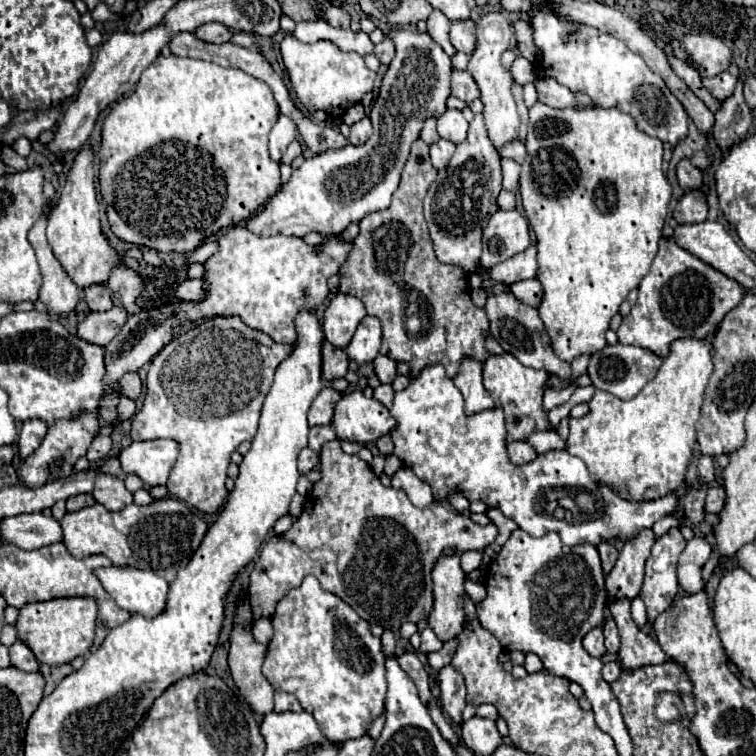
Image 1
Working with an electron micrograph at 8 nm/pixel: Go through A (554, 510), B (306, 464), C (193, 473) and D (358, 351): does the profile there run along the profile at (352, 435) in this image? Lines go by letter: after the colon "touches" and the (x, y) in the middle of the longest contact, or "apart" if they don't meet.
A: touches (395, 418)
B: apart
C: apart
D: apart

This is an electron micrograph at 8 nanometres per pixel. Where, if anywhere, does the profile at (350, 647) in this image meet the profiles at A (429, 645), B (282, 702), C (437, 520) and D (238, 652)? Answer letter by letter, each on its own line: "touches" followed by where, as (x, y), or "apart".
A: apart
B: touches (292, 695)
C: touches (325, 590)
D: touches (262, 672)

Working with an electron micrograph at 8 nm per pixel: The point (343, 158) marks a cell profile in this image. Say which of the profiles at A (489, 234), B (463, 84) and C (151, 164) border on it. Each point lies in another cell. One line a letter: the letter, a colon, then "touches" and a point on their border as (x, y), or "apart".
A: apart
B: touches (449, 82)
C: touches (264, 204)

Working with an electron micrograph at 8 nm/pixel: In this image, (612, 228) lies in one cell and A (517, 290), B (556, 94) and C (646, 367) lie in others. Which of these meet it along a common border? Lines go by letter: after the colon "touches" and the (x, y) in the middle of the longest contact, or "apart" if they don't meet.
A: touches (542, 291)
B: touches (556, 107)
C: touches (599, 349)

